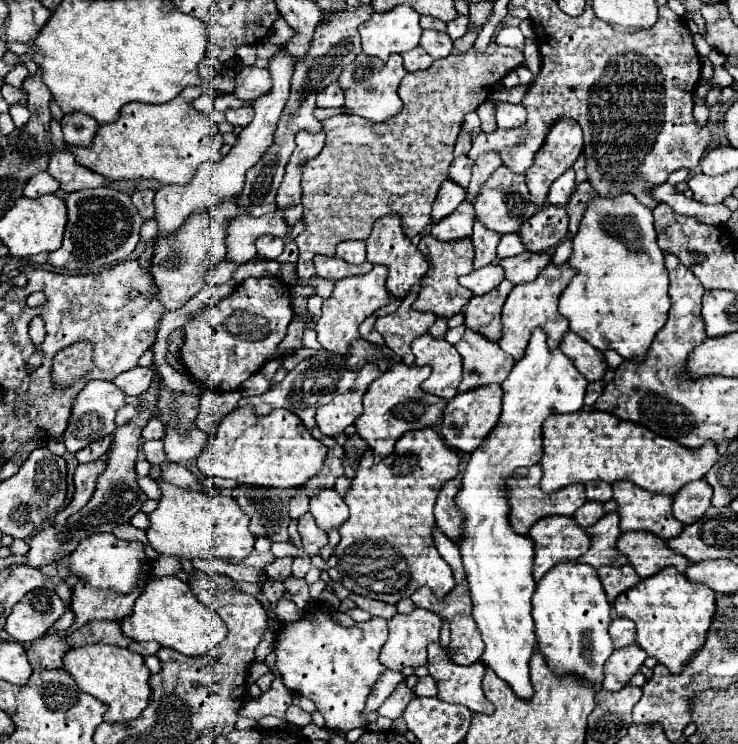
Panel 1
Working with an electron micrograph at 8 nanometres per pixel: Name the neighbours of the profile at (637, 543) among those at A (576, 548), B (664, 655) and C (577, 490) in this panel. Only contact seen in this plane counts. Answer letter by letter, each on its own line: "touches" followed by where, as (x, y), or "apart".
A: apart
B: touches (663, 569)
C: apart

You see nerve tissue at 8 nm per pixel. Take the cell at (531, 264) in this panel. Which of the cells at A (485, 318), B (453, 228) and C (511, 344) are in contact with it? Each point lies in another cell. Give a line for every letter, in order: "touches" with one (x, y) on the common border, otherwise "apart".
A: touches (510, 281)
B: apart
C: touches (535, 278)

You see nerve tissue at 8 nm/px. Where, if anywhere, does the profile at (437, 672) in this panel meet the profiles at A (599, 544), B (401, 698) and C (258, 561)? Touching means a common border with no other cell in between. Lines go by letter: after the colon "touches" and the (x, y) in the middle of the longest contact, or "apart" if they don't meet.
A: apart
B: apart
C: apart

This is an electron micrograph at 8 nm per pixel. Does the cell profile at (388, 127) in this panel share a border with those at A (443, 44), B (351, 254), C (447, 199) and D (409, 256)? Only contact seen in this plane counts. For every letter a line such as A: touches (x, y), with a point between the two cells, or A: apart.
A: touches (443, 57)
B: touches (344, 241)
C: touches (435, 198)
D: touches (400, 224)

